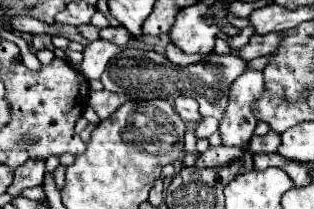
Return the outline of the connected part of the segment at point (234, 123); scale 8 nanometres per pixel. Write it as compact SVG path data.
M244 71L244 75L240 75L240 79L232 83L228 107L218 127L222 145L236 145L236 147L248 145L256 127L252 105L262 95L262 91L264 91L262 71Z

